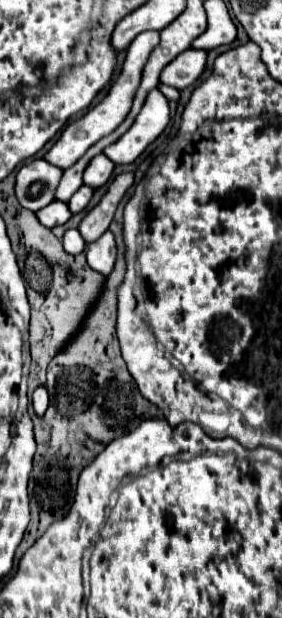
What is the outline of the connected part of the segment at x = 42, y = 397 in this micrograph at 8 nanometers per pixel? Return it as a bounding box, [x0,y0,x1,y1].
[34,386,48,416]

